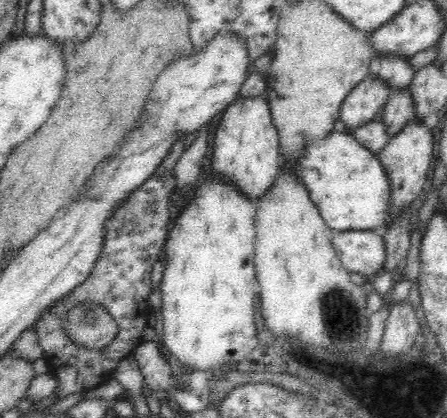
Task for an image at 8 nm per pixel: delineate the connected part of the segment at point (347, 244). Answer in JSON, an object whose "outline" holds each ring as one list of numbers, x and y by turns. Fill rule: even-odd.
{"outline":[[373,230,333,231,331,242,341,265,351,274,361,274,361,276,370,279,379,273,381,267,383,267,386,252,382,232]]}

